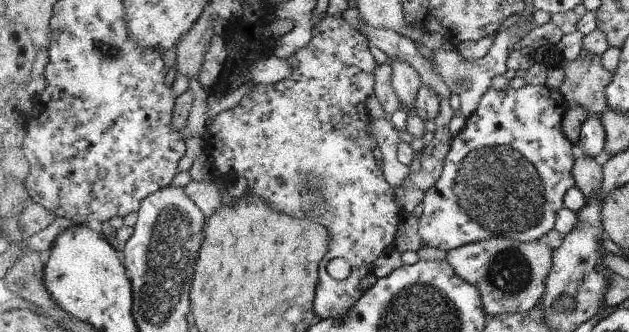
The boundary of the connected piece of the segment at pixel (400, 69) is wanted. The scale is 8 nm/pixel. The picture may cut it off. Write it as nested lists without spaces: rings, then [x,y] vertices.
[[[398,59],[389,62],[392,67],[392,86],[402,108],[415,113],[413,102],[417,97],[417,92],[424,86],[421,76],[409,62]]]

